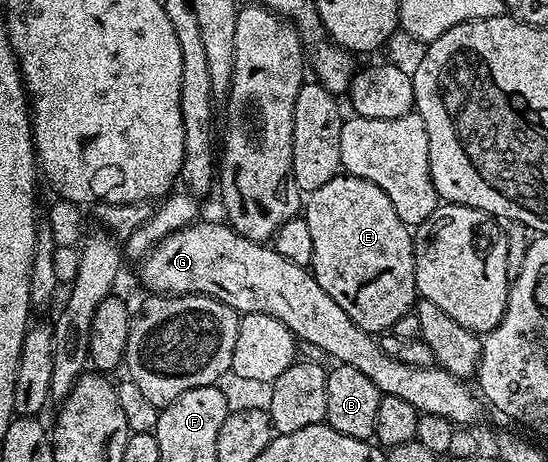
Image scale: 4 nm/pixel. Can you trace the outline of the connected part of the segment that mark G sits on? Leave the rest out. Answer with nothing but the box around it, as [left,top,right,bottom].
[140,220,479,428]

